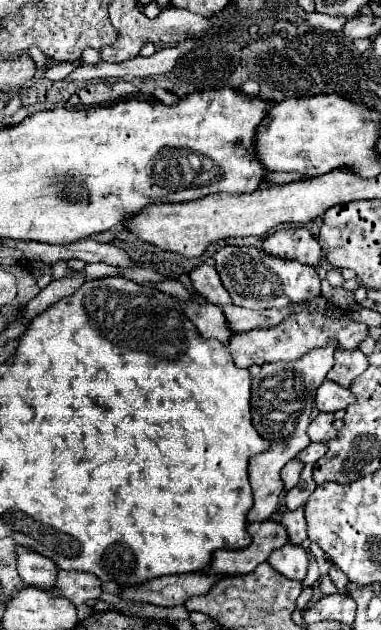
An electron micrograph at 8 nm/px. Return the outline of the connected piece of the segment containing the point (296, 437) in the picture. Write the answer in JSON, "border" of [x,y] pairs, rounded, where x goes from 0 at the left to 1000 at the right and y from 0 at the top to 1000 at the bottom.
{"border":[[[861,544],[861,551],[808,557],[793,570],[777,573],[735,573],[735,576],[693,576],[688,589],[677,598],[661,602],[661,671],[693,697],[714,703],[709,716],[667,722],[651,738],[651,754],[656,754],[656,770],[667,779],[667,805],[651,814],[651,827],[698,827],[714,811],[724,808],[735,795],[735,783],[745,776],[740,760],[735,760],[735,744],[772,729],[793,713],[814,706],[814,697],[803,690],[803,681],[814,668],[835,659],[835,649],[824,643],[824,627],[840,608],[850,605],[861,586],[877,579],[877,557],[882,544]]]}

